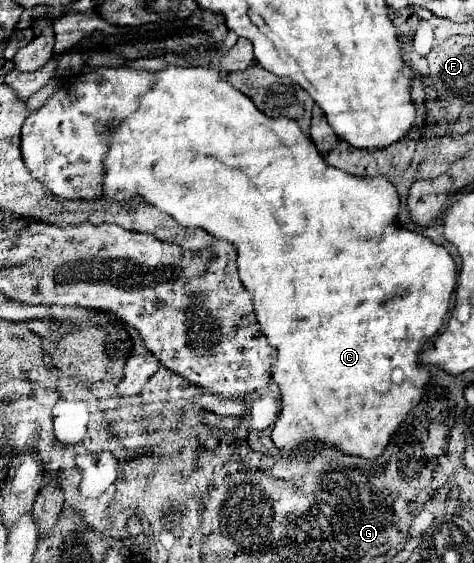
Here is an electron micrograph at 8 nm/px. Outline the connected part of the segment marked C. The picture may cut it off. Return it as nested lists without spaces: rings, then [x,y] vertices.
[[[167,66],[165,70],[155,72],[155,78],[157,82],[151,88],[151,92],[143,96],[139,110],[133,112],[127,120],[123,120],[123,124],[111,126],[111,138],[109,138],[111,144],[107,156],[103,194],[107,198],[115,198],[121,202],[141,198],[143,202],[173,216],[181,226],[203,228],[215,238],[223,238],[237,248],[239,276],[245,288],[253,292],[255,316],[263,328],[263,334],[267,336],[269,344],[277,348],[277,364],[273,368],[273,380],[281,390],[281,412],[275,420],[271,438],[273,444],[279,448],[279,452],[291,454],[309,442],[311,444],[321,442],[325,446],[337,448],[347,456],[357,456],[365,460],[379,458],[385,452],[391,436],[405,422],[407,414],[423,400],[425,386],[431,380],[431,372],[419,366],[419,350],[433,334],[437,334],[437,330],[443,326],[445,314],[449,312],[451,292],[457,282],[457,266],[453,256],[443,246],[433,244],[427,236],[411,232],[409,228],[397,224],[401,200],[395,186],[385,176],[377,176],[375,180],[355,178],[347,176],[339,168],[327,166],[323,156],[311,142],[311,138],[299,130],[293,118],[265,116],[243,92],[233,88],[219,70],[201,66],[199,68]]]

